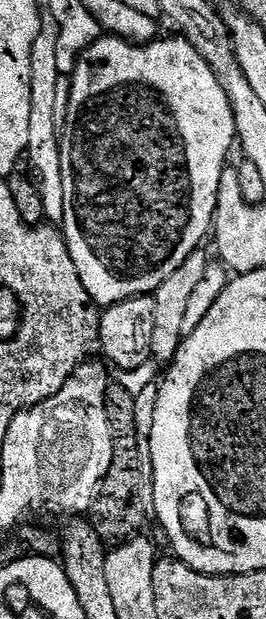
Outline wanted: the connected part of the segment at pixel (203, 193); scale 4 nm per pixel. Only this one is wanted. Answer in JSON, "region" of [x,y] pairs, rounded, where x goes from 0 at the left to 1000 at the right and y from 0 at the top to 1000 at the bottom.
{"region":[[[380,57],[376,63],[338,73],[331,79],[301,89],[301,97],[286,102],[286,110],[267,121],[271,144],[259,158],[259,183],[248,184],[244,200],[226,216],[226,247],[233,249],[233,307],[241,309],[241,354],[233,357],[233,380],[241,389],[256,393],[263,404],[263,417],[278,417],[278,430],[293,436],[293,449],[308,456],[308,462],[323,462],[323,475],[338,475],[338,481],[365,494],[402,494],[410,491],[440,491],[462,485],[485,485],[508,478],[549,478],[583,473],[594,462],[609,462],[609,456],[624,456],[624,449],[639,449],[639,443],[654,443],[654,436],[669,436],[669,430],[684,430],[684,423],[699,423],[699,417],[714,417],[714,410],[729,410],[756,399],[752,386],[767,380],[786,380],[789,370],[801,367],[812,352],[812,321],[820,320],[820,307],[827,305],[827,289],[842,279],[850,267],[861,263],[857,244],[868,242],[872,233],[891,231],[887,218],[887,192],[872,183],[872,171],[857,163],[857,153],[842,141],[820,132],[820,126],[805,120],[805,113],[763,97],[759,89],[729,81],[729,74],[699,63],[662,61],[662,65],[613,65],[590,61],[564,71],[492,71],[481,65],[455,65],[447,58]]]}

